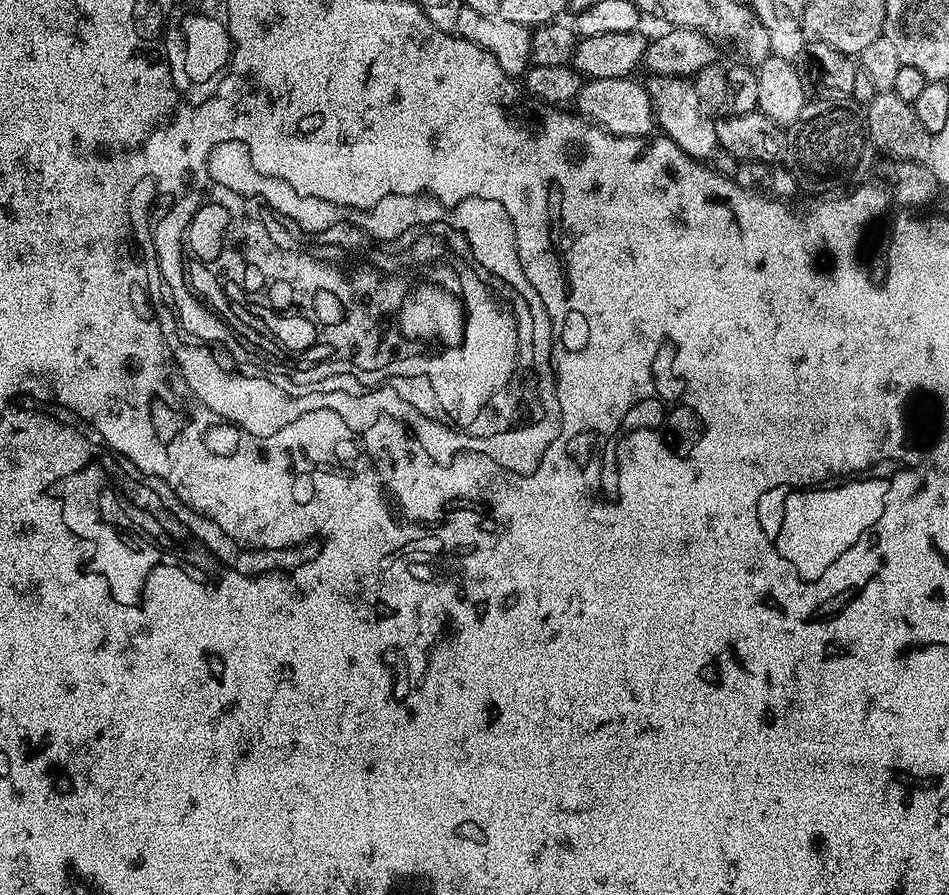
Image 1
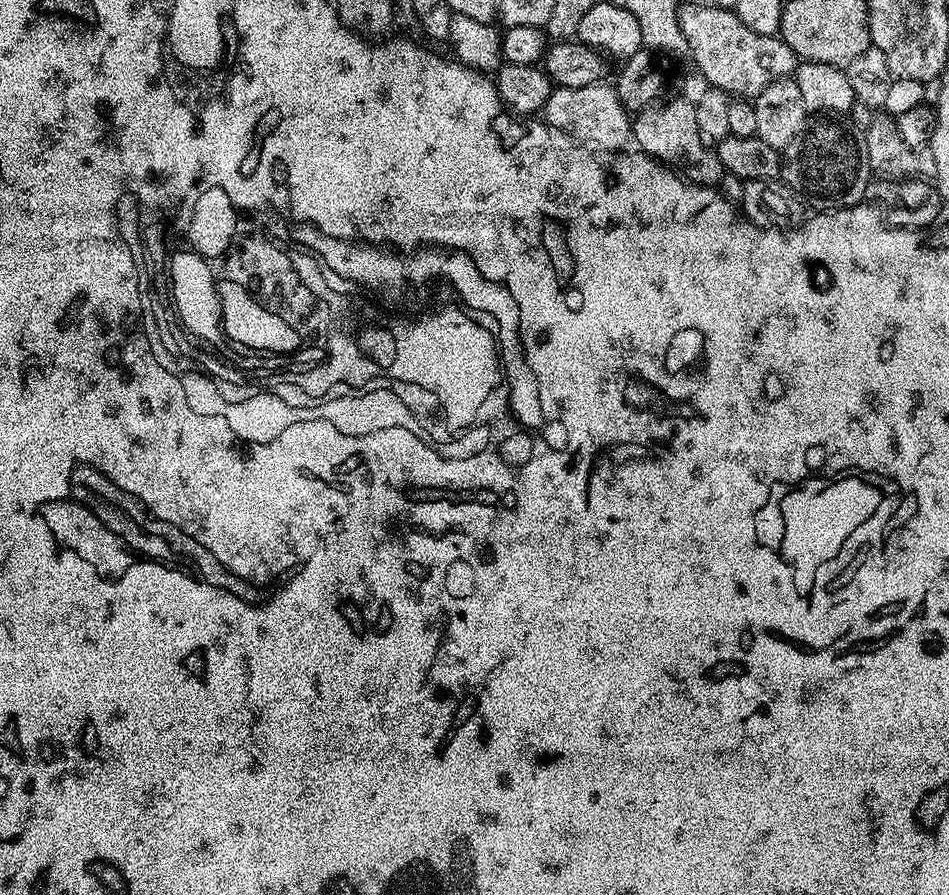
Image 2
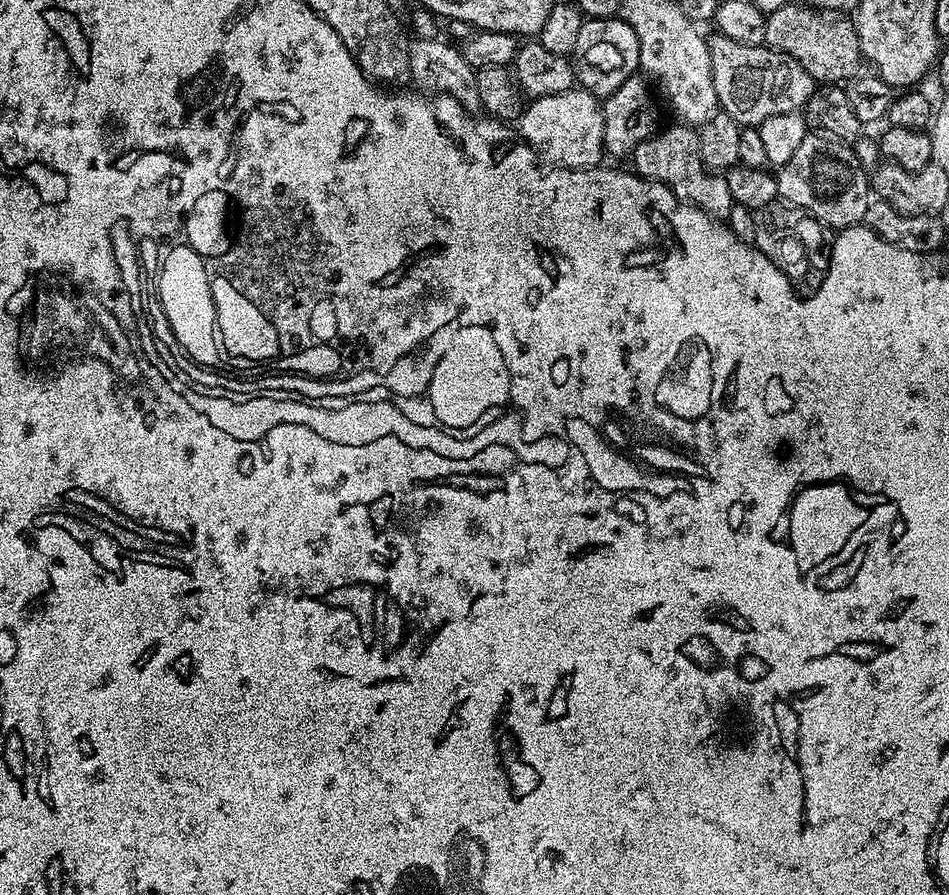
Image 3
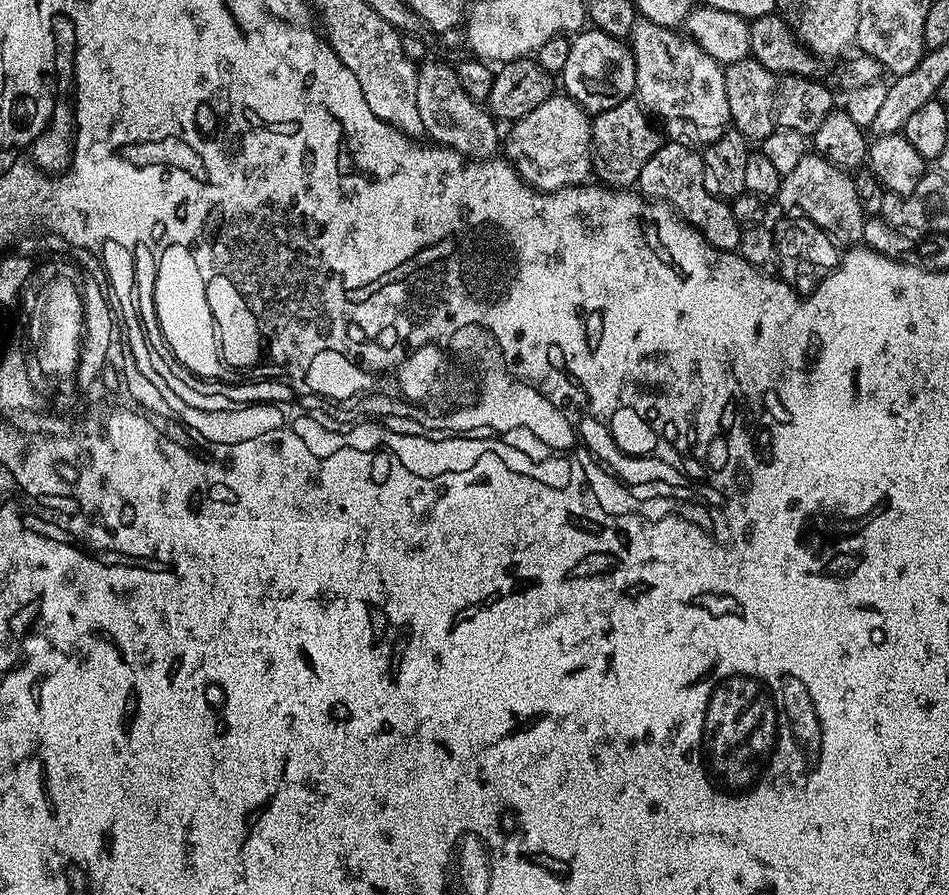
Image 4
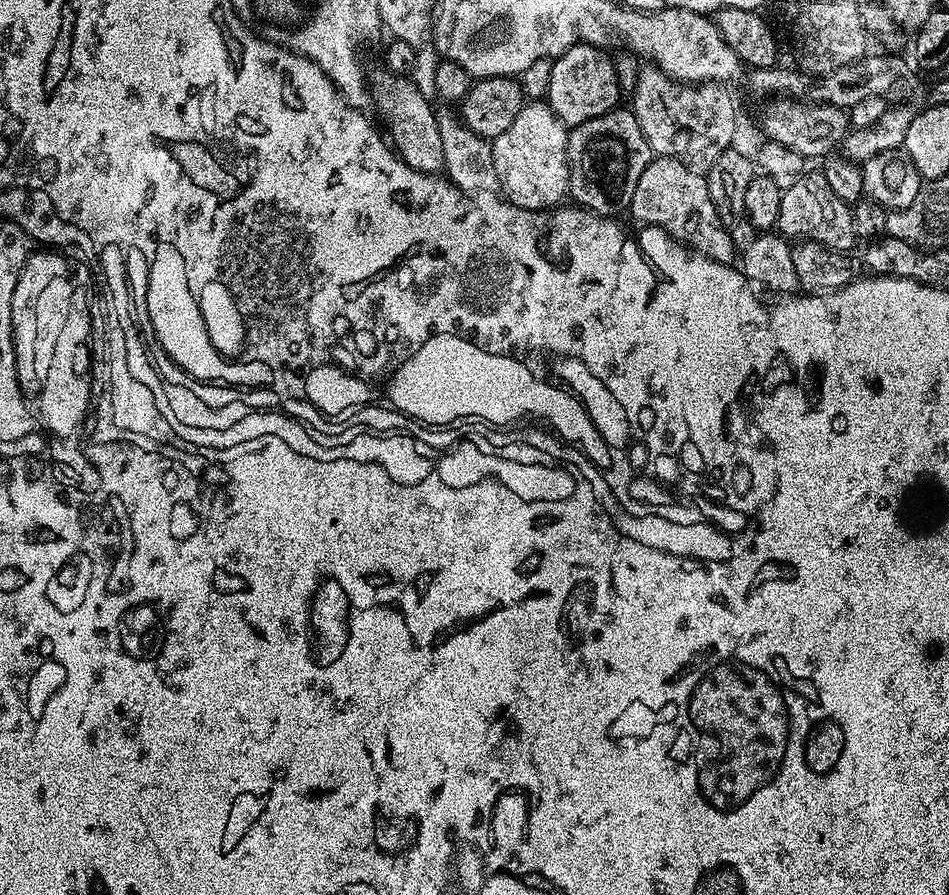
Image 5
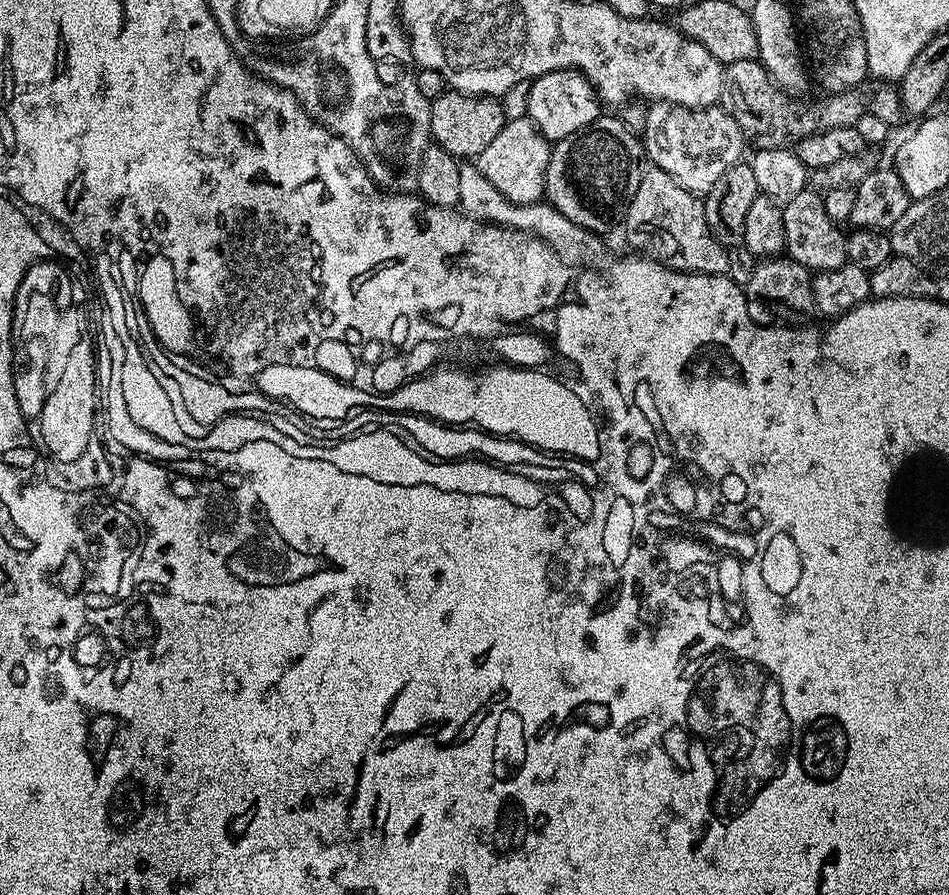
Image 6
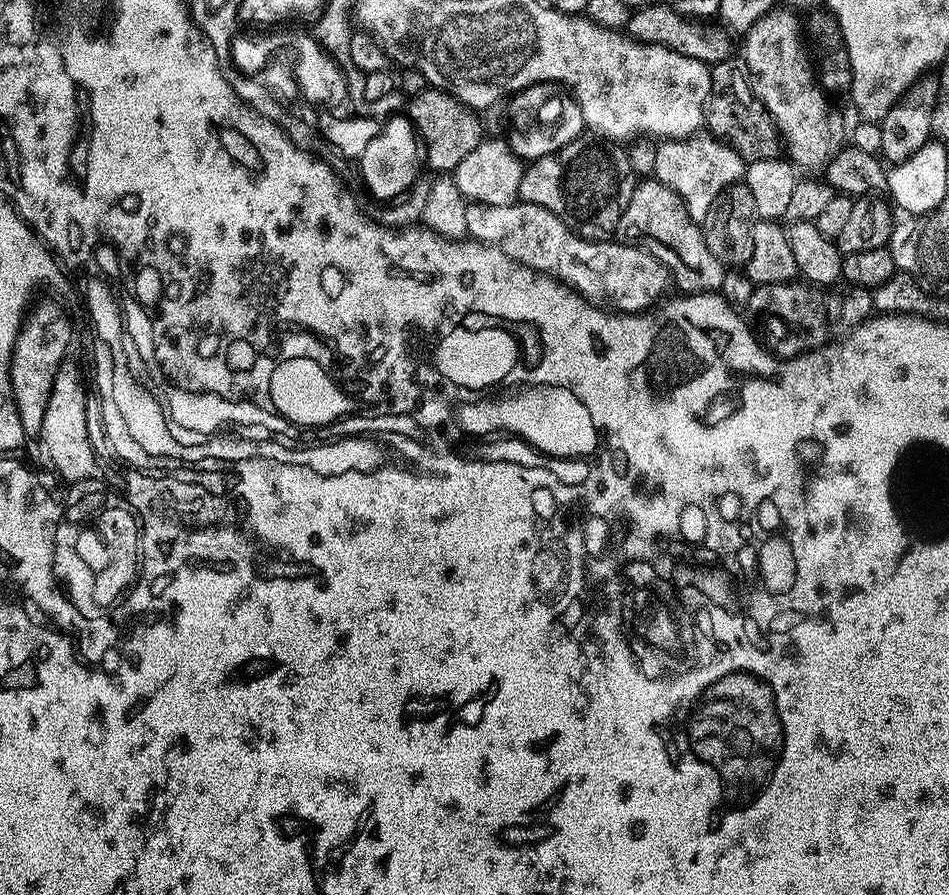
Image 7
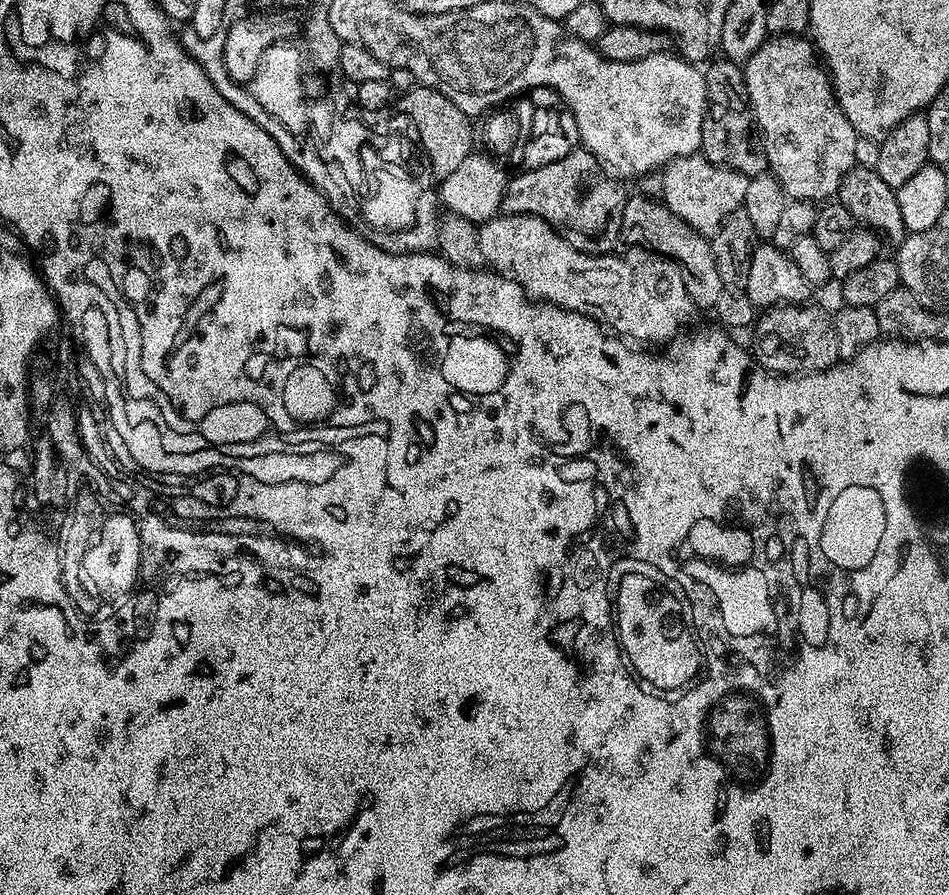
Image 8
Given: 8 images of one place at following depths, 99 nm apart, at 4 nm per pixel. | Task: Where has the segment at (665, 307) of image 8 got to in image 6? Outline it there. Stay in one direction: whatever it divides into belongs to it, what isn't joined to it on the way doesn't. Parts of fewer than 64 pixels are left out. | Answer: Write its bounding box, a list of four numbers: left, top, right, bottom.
[458,162,604,262]

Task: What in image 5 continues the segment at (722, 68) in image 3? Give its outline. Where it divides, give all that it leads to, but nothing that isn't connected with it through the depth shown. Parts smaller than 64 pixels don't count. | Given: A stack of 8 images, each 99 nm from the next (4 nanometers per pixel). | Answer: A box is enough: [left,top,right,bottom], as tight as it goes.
[760,98,850,158]

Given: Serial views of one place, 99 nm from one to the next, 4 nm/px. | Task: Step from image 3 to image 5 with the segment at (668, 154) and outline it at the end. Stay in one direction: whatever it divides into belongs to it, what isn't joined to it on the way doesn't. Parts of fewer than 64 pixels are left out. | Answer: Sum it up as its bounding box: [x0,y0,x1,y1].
[631,156,737,264]

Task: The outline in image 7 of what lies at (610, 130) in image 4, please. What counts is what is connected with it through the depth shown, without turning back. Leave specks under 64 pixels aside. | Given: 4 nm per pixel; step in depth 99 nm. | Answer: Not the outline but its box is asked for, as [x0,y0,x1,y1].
[519,134,638,240]

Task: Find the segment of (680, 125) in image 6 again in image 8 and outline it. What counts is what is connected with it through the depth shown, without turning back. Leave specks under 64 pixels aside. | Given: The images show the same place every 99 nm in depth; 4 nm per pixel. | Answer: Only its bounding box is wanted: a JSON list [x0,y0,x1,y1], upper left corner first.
[662,154,749,238]

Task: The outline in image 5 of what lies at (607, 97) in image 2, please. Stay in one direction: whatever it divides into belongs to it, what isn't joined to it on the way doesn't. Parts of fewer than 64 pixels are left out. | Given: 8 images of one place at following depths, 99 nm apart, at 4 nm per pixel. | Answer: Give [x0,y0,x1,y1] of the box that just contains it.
[491,103,570,212]

